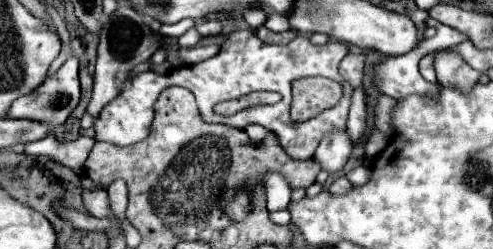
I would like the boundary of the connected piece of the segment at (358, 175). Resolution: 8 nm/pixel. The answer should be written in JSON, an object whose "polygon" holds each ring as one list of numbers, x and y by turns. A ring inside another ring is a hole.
{"polygon":[[357,166,357,168,353,168,351,172,347,172,347,178,349,178,349,182,353,184,353,186,361,186,361,184,365,184,367,180,369,180,369,168,365,168,365,166]]}

